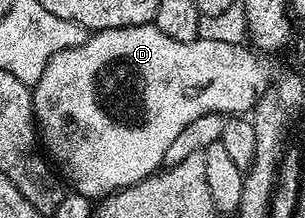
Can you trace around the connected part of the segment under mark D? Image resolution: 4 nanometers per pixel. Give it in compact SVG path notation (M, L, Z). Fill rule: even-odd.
M154 23L128 26L127 28L109 28L103 32L87 35L86 41L80 46L70 50L60 50L60 54L56 54L48 62L48 66L44 66L44 74L40 74L40 78L32 86L34 122L38 126L40 140L44 148L46 144L47 149L45 148L45 151L48 153L49 159L60 169L65 183L72 186L73 191L80 195L89 198L96 198L96 196L98 196L97 198L105 198L111 192L119 192L121 188L131 188L134 184L140 183L141 180L147 180L159 171L166 159L168 146L172 146L172 141L184 131L184 126L188 126L188 122L196 122L196 118L209 112L219 114L249 113L258 103L258 98L263 96L266 89L272 84L270 64L266 60L269 59L263 53L242 42L233 44L232 42L201 39L192 42L176 42L172 38L168 38L168 34L164 34Z

